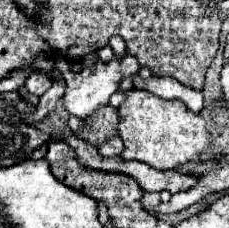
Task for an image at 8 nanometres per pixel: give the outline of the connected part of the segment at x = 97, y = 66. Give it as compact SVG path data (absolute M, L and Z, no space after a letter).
M124 53L122 57L112 57L112 61L104 63L104 61L96 61L96 63L90 63L86 65L80 73L72 73L67 67L67 61L65 59L57 59L55 61L55 68L57 68L66 79L66 93L64 93L64 107L68 113L80 117L80 119L86 119L96 107L100 105L106 105L110 95L116 93L120 89L120 81L122 77L130 77L140 71L140 65L138 65L138 59L134 55L128 55Z

